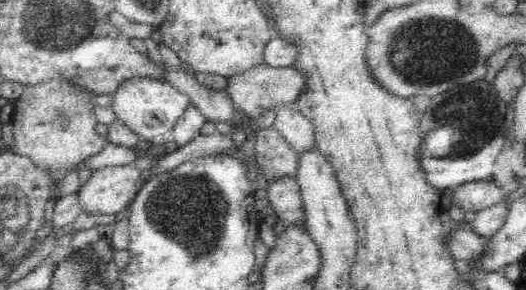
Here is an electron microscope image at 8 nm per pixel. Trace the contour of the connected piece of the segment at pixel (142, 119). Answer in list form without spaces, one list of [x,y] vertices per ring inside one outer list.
[[[133,77],[123,81],[123,85],[117,87],[110,110],[119,122],[131,128],[131,131],[135,132],[141,140],[158,142],[161,136],[172,130],[175,123],[183,116],[187,105],[191,105],[191,100],[165,80]]]

